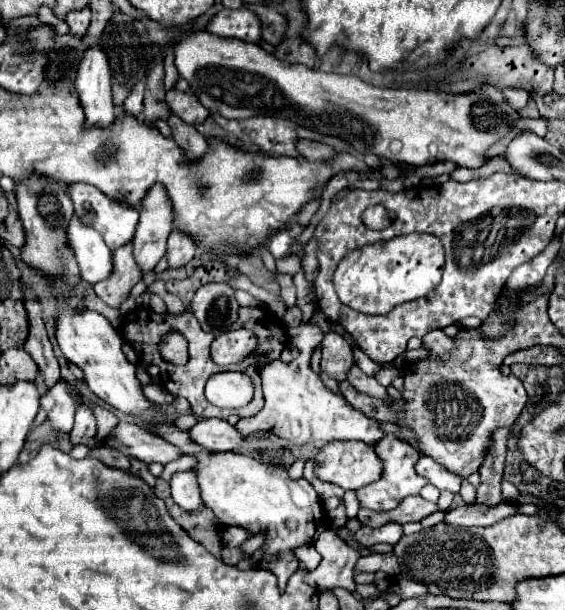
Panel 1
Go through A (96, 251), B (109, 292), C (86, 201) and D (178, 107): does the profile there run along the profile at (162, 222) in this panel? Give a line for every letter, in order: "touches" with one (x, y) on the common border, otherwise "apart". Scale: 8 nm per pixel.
A: apart
B: touches (135, 260)
C: touches (136, 225)
D: apart

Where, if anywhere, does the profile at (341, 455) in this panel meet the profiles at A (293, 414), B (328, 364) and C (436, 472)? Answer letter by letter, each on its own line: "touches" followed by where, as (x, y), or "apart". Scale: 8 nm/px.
A: touches (353, 439)
B: apart
C: apart

